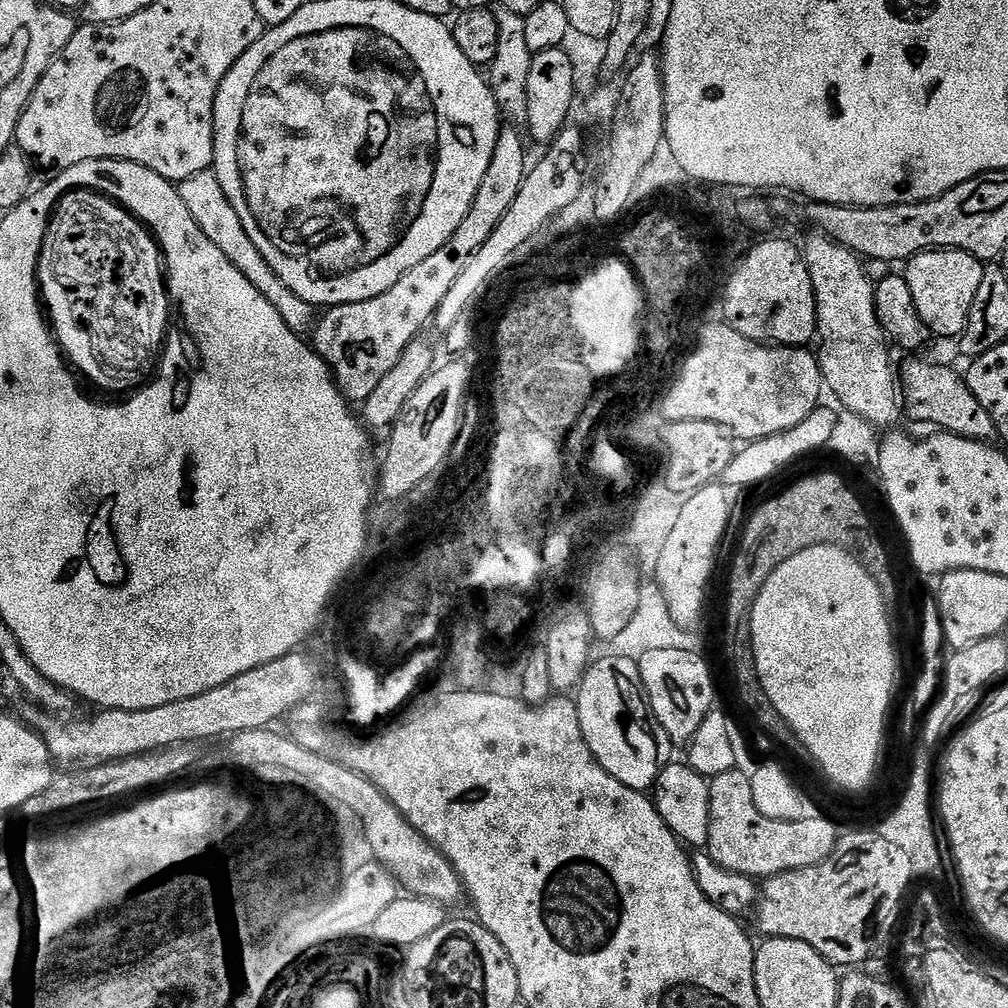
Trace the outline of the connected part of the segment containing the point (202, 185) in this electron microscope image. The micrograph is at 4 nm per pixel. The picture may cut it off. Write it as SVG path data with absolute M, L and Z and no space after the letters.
M215 171L194 174L190 178L179 181L178 187L182 202L186 202L186 210L190 210L194 222L198 222L198 230L202 230L202 234L206 234L206 238L210 238L210 242L214 242L214 246L218 246L218 250L222 250L222 254L230 258L230 262L244 275L246 282L250 282L250 286L254 286L254 290L258 290L258 294L262 294L262 298L266 298L266 302L270 302L270 306L274 306L274 310L282 314L282 322L286 322L290 330L301 334L307 333L307 328L309 331L314 324L313 305L298 298L294 290L287 288L282 278L274 274L270 262L262 258L262 250L258 250L258 246L250 242L250 234L246 234L246 226L242 226L242 218L238 218L234 206L230 206L230 198L226 198L226 190L222 190L222 184L218 182Z

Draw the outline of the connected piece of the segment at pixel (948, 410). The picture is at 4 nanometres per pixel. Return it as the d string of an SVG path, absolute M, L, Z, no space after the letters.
M908 360L898 372L898 380L902 385L902 404L912 416L920 412L920 420L924 424L936 424L937 429L952 432L962 438L992 442L997 439L994 418L982 407L982 402L970 394L970 386L963 375L960 376L952 368L944 364L931 364L928 360Z

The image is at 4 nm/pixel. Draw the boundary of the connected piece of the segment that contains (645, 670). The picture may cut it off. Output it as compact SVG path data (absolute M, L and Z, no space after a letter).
M657 650L648 651L638 660L648 706L673 745L691 744L698 726L714 711L716 684L704 659L703 655L687 650Z

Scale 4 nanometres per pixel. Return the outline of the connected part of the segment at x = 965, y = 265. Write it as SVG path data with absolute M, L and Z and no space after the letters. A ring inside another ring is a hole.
M933 250L913 256L907 261L905 268L908 269L903 269L904 281L910 286L914 306L922 322L926 322L929 333L933 337L959 338L966 330L966 322L970 318L970 306L974 306L978 285L982 282L982 274L985 270L982 261L968 252Z

